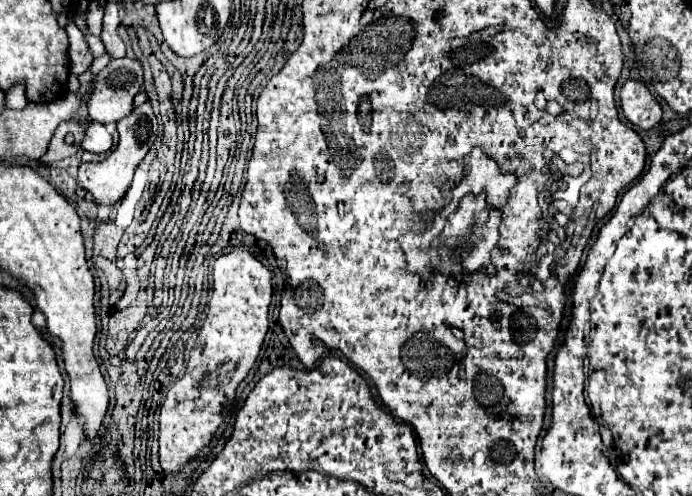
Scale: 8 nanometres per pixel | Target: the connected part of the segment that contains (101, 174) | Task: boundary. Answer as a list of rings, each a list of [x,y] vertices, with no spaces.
[[[146,100],[142,106],[134,108],[134,112],[130,116],[126,116],[124,120],[120,120],[116,126],[118,126],[118,134],[120,134],[116,150],[112,150],[106,160],[82,162],[78,166],[80,186],[86,188],[98,204],[112,204],[112,202],[120,200],[126,194],[126,190],[132,182],[132,174],[134,174],[136,166],[148,154],[148,150],[152,148],[152,144],[156,140],[156,134],[158,134],[158,120],[152,112],[152,102]]]

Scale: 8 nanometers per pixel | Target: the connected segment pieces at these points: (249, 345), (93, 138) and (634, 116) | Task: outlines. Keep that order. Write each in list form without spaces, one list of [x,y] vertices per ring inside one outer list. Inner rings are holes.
[[[246,248],[222,254],[216,260],[208,316],[190,352],[184,378],[168,390],[160,412],[160,464],[164,472],[178,472],[210,442],[212,434],[222,424],[224,408],[234,400],[238,384],[256,362],[268,332],[268,306],[272,300],[270,278],[270,270]]]
[[[92,122],[86,130],[86,136],[82,138],[82,144],[80,144],[82,150],[88,150],[88,152],[108,152],[112,148],[112,136],[110,132],[106,130],[104,124],[98,124],[98,122]]]
[[[628,80],[620,90],[620,106],[624,116],[638,128],[654,128],[662,118],[662,108],[650,90],[636,80]]]

